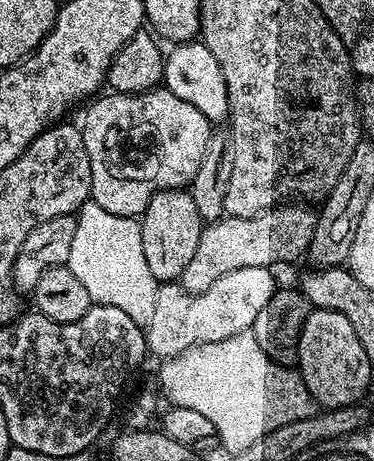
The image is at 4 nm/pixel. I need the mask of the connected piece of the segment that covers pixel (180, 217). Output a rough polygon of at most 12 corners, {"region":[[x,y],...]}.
{"region":[[170,188],[139,220],[155,280],[178,281],[205,221],[190,191]]}

